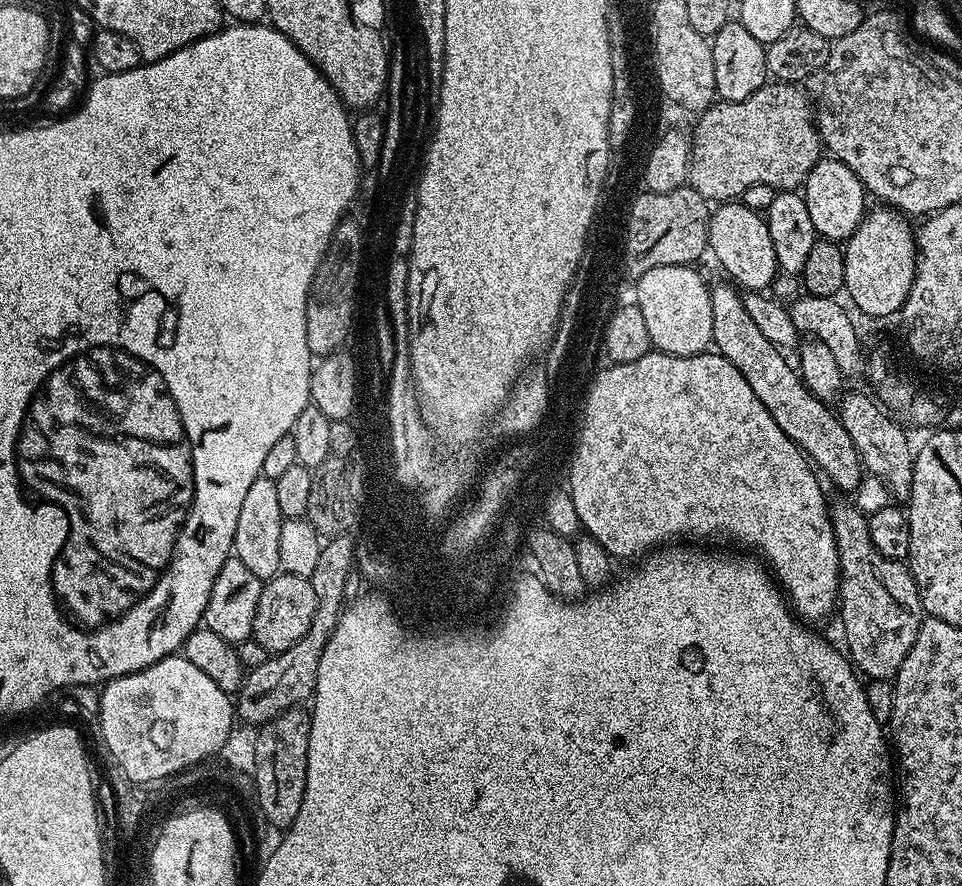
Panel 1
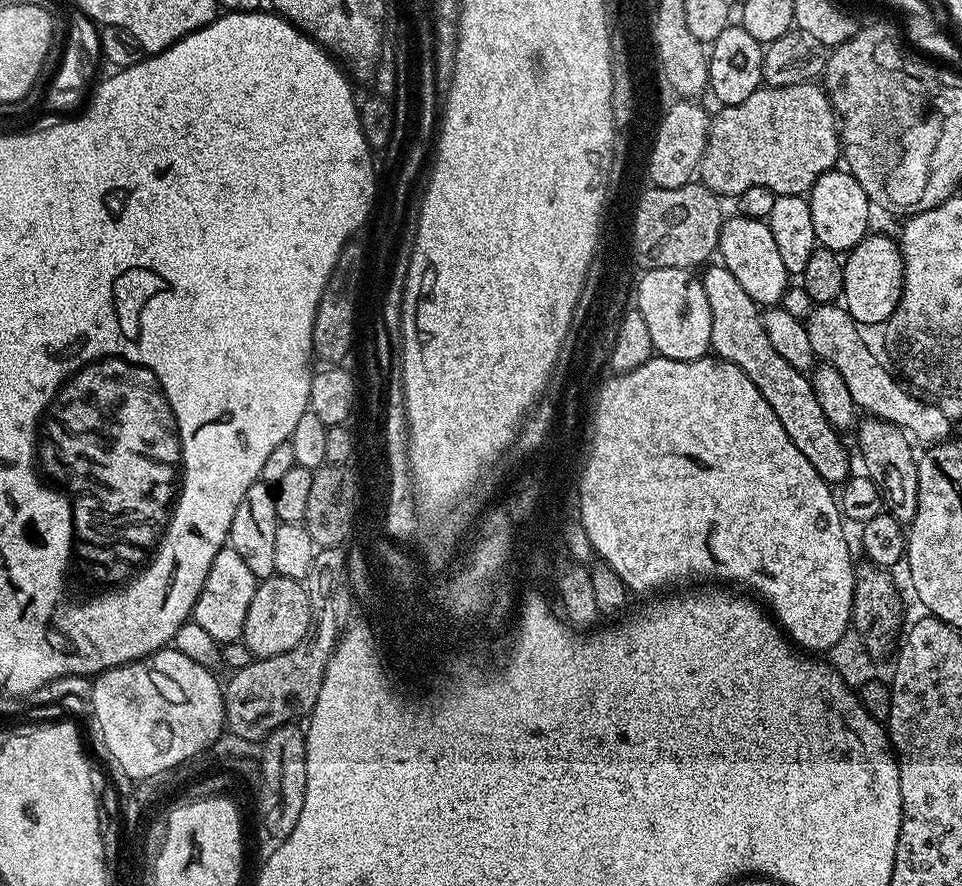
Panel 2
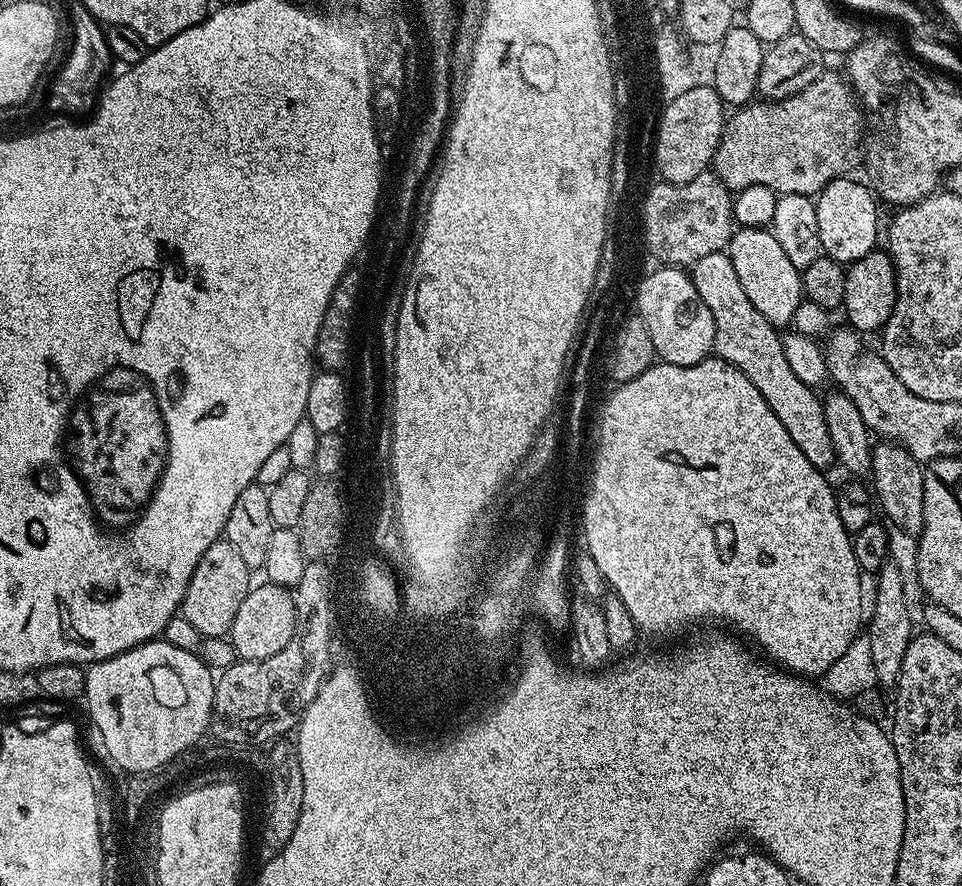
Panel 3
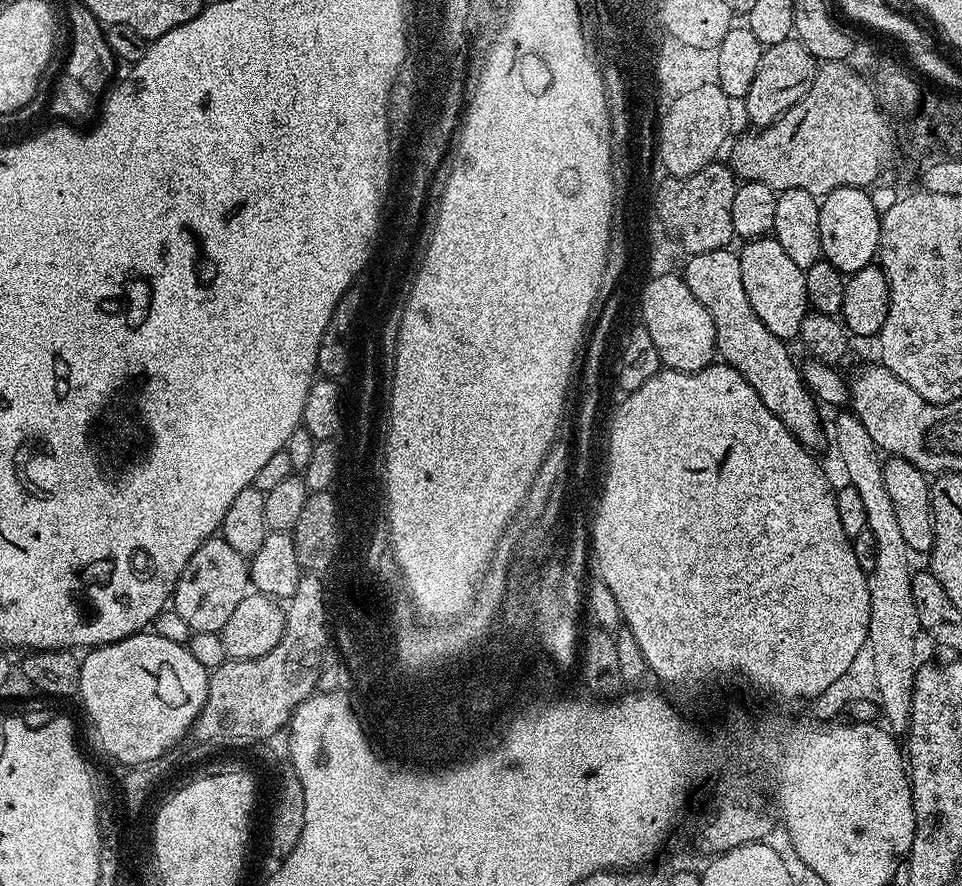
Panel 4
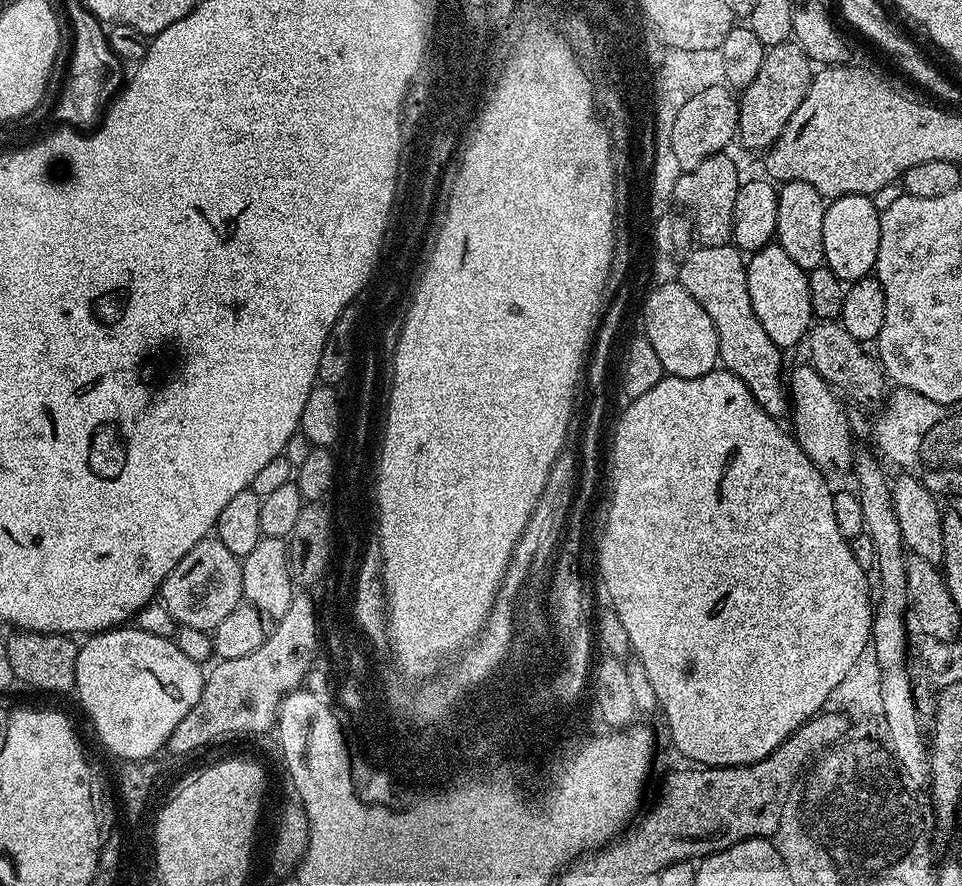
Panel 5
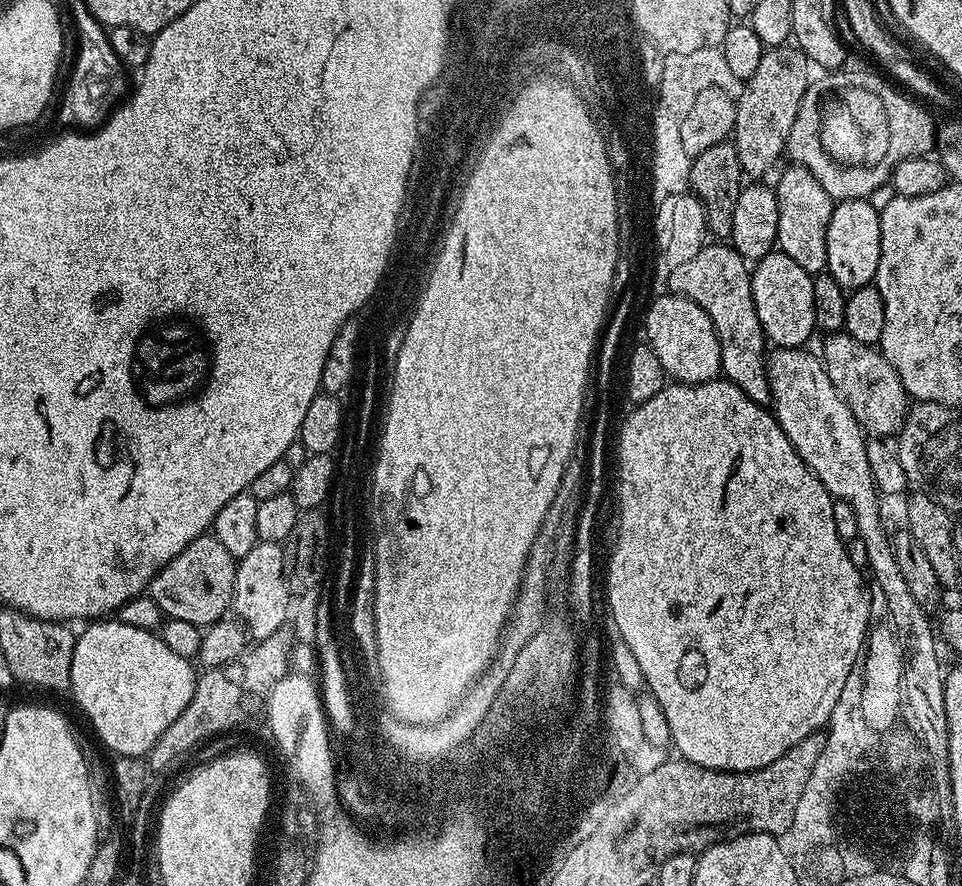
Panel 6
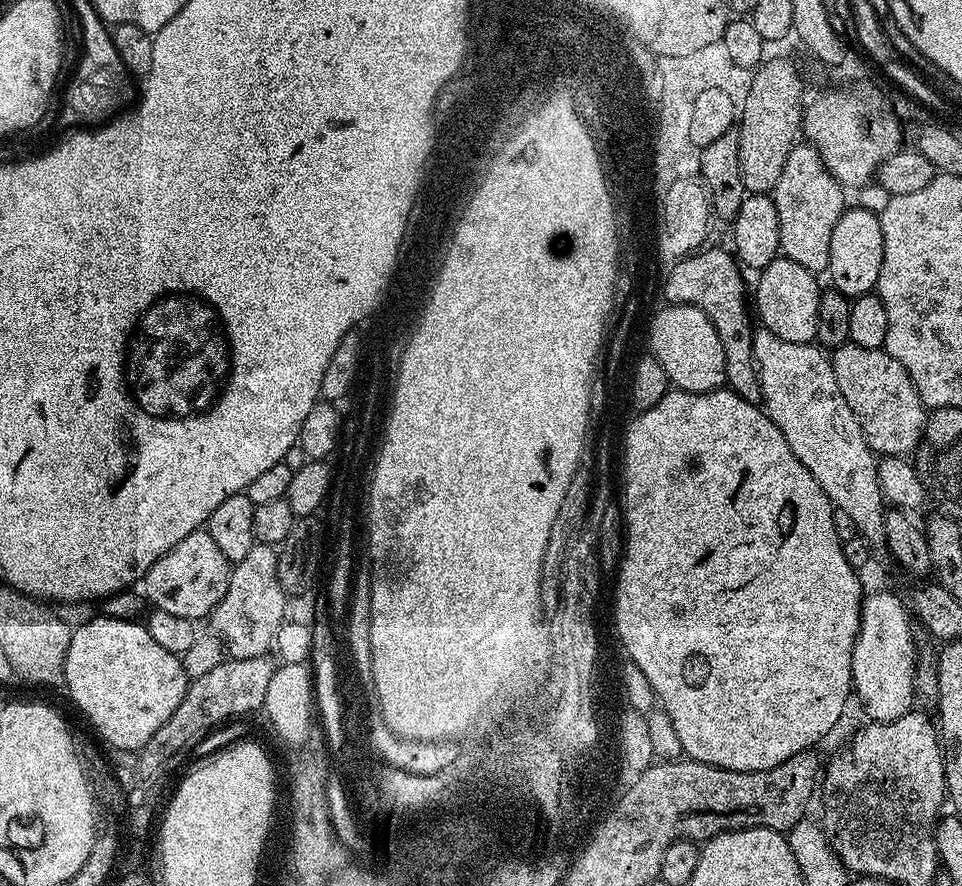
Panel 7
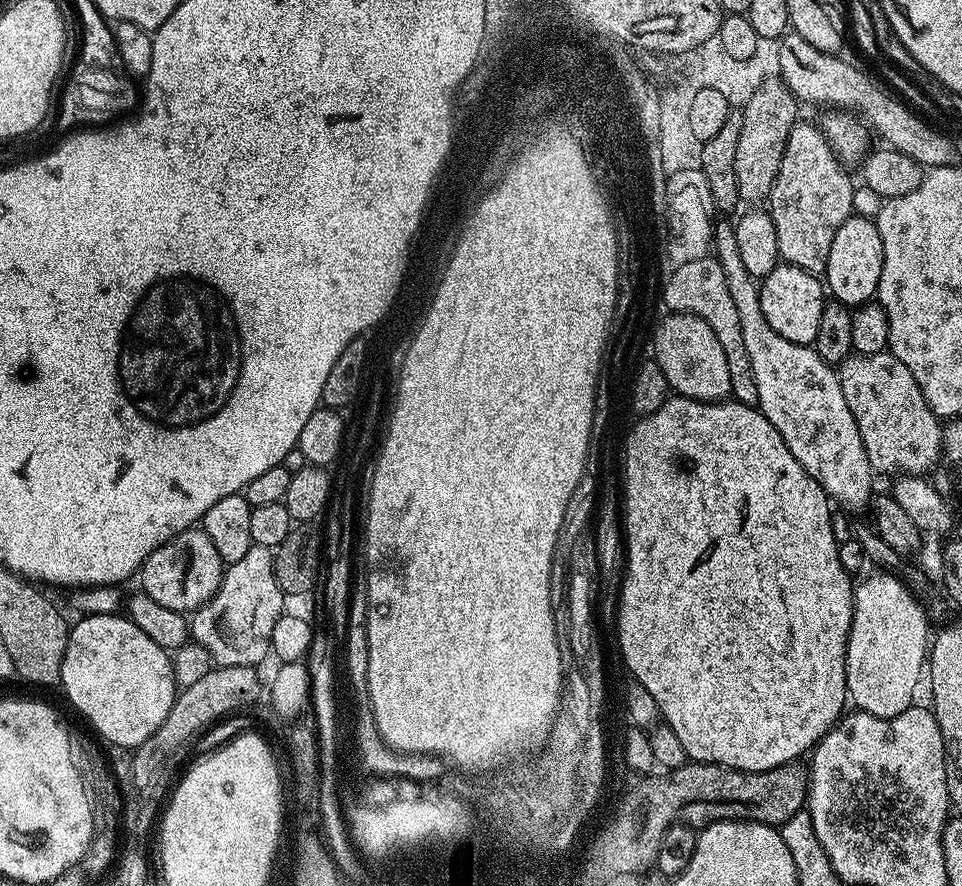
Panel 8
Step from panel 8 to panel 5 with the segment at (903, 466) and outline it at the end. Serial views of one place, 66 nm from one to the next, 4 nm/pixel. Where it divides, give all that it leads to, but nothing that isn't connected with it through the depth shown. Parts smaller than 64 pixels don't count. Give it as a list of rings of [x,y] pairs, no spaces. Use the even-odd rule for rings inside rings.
[[[822,320],[813,323],[808,330],[806,345],[808,344],[808,356],[811,366],[815,368],[828,385],[831,385],[837,393],[849,396],[856,404],[879,405],[885,399],[886,377],[883,368],[875,359],[868,357],[868,352],[861,341],[850,338],[844,325],[834,320]]]

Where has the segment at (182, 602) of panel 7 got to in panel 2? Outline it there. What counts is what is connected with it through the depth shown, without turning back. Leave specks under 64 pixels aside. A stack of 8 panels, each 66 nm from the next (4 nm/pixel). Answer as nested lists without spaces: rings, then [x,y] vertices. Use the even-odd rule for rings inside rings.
[[[225,546],[222,550],[218,550],[218,554],[214,554],[214,562],[210,562],[210,570],[206,574],[206,582],[202,586],[202,590],[196,599],[196,605],[192,607],[191,619],[196,621],[211,638],[214,638],[220,646],[241,639],[244,634],[244,619],[246,618],[246,610],[250,606],[250,602],[254,599],[256,593],[256,585],[258,581],[254,574],[250,574],[249,568],[246,566],[244,559],[238,554],[238,550],[234,550],[230,546]]]

